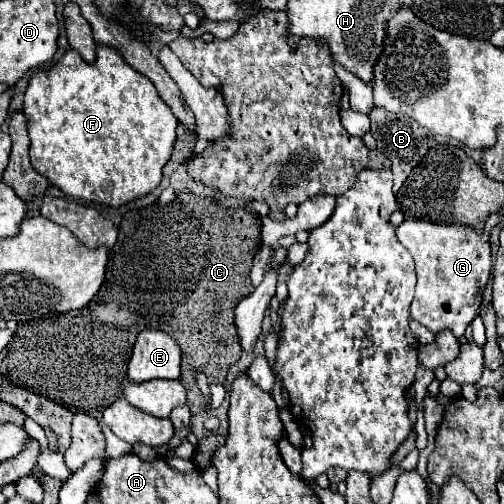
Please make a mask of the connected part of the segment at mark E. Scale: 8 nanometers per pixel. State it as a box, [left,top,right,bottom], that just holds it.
[128,330,180,382]

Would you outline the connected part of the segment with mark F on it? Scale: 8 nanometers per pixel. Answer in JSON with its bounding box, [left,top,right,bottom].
[24,2,178,208]

